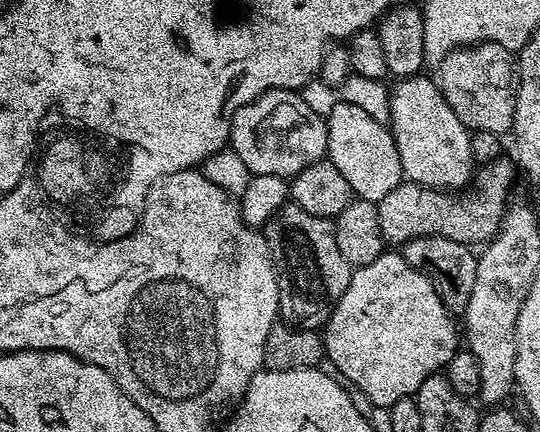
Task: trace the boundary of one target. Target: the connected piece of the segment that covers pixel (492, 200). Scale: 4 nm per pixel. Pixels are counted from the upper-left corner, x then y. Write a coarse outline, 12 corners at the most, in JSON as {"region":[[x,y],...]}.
{"region":[[516,165],[481,166],[462,198],[403,180],[376,202],[383,242],[471,247],[502,226]]}

